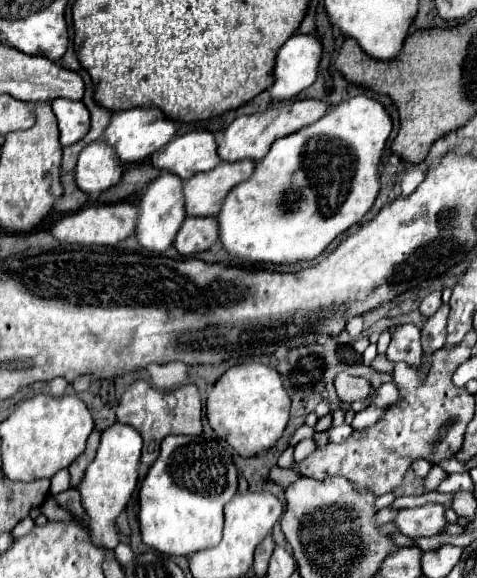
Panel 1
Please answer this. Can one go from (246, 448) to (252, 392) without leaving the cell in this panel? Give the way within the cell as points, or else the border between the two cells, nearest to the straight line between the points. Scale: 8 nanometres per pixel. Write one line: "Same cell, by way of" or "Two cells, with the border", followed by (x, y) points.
Same cell, by way of (249, 445)

